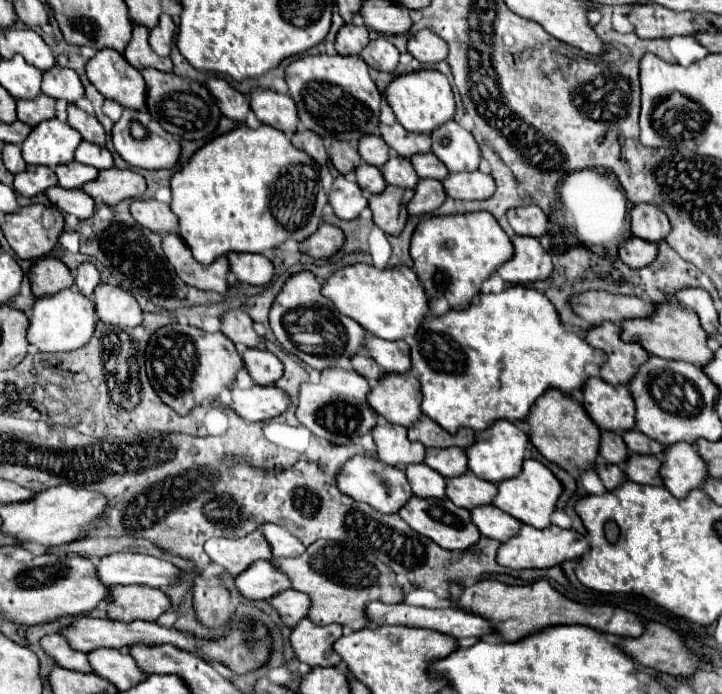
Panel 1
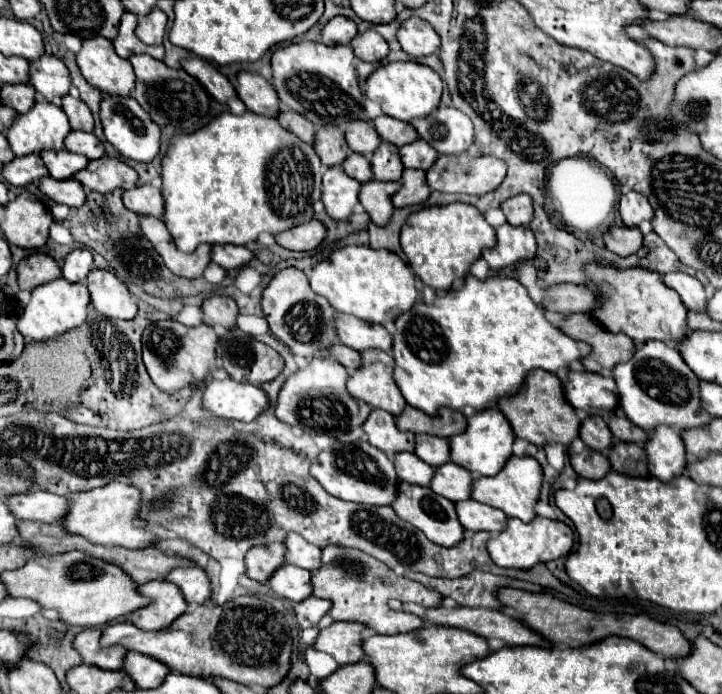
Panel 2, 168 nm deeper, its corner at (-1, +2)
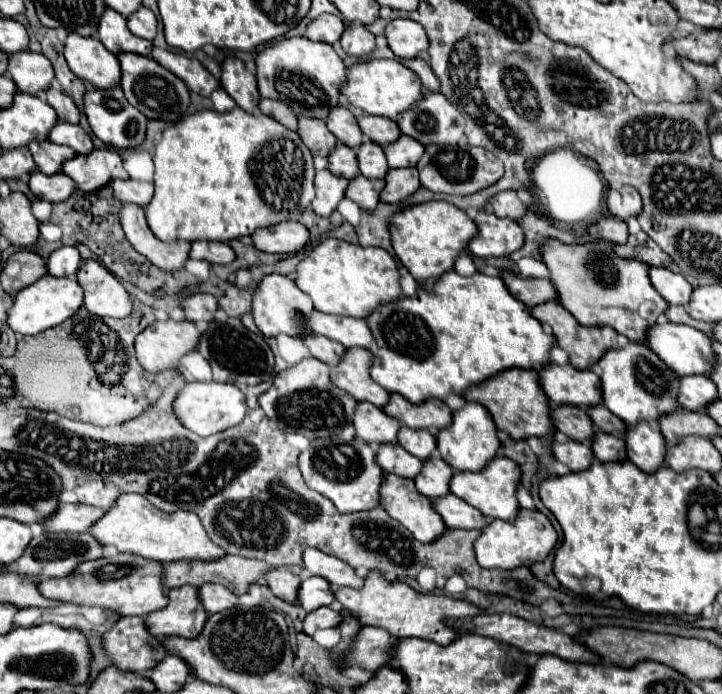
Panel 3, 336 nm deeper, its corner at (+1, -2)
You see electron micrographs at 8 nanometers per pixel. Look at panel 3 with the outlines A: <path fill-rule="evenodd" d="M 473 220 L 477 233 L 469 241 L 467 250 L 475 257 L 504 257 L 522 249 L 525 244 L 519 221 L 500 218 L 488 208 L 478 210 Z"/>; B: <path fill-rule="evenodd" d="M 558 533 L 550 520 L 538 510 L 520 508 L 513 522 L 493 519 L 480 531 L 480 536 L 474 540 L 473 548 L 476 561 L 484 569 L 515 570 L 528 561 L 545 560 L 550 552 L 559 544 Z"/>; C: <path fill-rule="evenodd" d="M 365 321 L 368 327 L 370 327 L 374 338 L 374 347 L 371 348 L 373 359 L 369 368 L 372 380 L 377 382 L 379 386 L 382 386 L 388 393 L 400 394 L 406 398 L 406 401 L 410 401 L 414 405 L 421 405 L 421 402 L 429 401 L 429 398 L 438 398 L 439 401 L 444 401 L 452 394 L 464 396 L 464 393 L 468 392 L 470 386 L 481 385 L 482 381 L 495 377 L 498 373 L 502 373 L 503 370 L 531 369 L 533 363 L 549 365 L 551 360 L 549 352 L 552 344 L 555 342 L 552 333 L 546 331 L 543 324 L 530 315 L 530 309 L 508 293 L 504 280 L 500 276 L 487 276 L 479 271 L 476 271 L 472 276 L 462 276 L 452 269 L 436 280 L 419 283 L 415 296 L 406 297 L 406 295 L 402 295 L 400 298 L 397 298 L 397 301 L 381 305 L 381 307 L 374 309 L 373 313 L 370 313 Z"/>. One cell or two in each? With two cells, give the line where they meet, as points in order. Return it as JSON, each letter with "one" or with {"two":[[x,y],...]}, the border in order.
{"A":"one","B":"one","C":"one"}

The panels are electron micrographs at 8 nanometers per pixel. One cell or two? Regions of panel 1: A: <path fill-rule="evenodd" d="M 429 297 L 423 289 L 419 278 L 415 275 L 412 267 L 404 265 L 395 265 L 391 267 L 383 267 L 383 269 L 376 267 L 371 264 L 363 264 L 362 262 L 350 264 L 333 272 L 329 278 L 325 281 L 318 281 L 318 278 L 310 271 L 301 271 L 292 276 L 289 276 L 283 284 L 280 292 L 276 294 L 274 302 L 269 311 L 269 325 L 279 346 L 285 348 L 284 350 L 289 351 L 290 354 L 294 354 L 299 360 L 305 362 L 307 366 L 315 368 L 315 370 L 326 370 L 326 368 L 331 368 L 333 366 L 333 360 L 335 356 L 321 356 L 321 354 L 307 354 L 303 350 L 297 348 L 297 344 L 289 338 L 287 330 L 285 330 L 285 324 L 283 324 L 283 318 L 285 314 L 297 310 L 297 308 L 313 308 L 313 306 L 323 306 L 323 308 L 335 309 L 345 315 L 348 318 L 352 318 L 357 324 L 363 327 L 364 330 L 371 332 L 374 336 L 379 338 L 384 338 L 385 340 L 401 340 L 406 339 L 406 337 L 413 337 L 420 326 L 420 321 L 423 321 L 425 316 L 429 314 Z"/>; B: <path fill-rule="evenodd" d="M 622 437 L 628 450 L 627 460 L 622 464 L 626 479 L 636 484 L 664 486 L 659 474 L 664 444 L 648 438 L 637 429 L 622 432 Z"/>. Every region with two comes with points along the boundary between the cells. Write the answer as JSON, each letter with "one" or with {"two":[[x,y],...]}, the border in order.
{"A":{"two":[[321,282],[320,291],[334,304]]},"B":{"two":[[628,453],[651,454],[659,459]]}}

